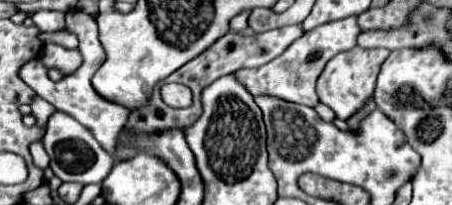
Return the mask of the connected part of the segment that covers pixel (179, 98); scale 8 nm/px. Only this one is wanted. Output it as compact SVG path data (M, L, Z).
M164 84L162 90L164 90L164 102L166 102L168 106L180 108L180 106L192 104L192 94L190 94L188 88L182 86L182 84Z

